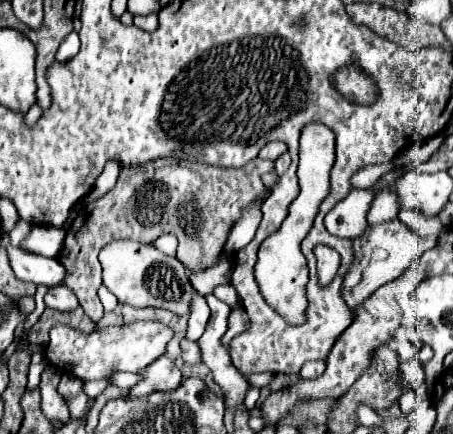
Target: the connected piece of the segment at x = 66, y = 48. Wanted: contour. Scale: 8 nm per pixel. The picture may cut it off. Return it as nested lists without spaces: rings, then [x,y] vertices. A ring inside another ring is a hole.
[[[72,31],[59,46],[55,58],[61,62],[71,59],[79,52],[80,45],[81,42],[78,33]]]

